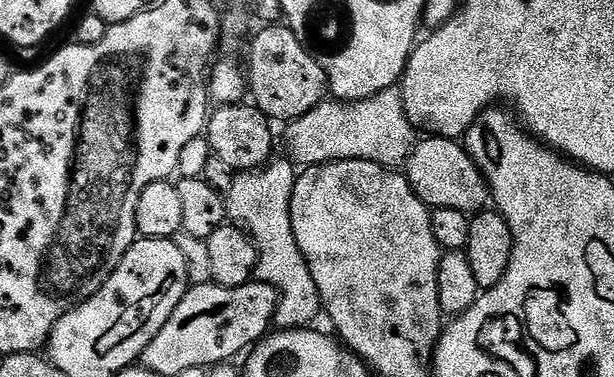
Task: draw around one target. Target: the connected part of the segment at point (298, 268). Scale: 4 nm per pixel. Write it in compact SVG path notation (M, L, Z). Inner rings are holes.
M275 158L253 172L238 173L231 189L225 192L230 223L242 228L255 243L257 259L254 279L279 291L275 324L283 330L310 325L310 320L321 312L317 282L313 282L313 274L309 274L309 266L297 246L297 238L293 238L291 195L296 175L297 168L291 160Z

